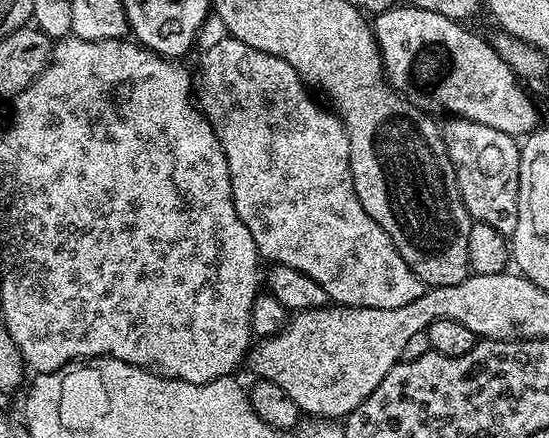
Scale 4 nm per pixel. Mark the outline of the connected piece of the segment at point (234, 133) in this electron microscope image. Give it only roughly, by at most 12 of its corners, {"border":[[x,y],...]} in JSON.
{"border":[[226,36],[194,101],[265,262],[337,305],[426,290],[335,112]]}

